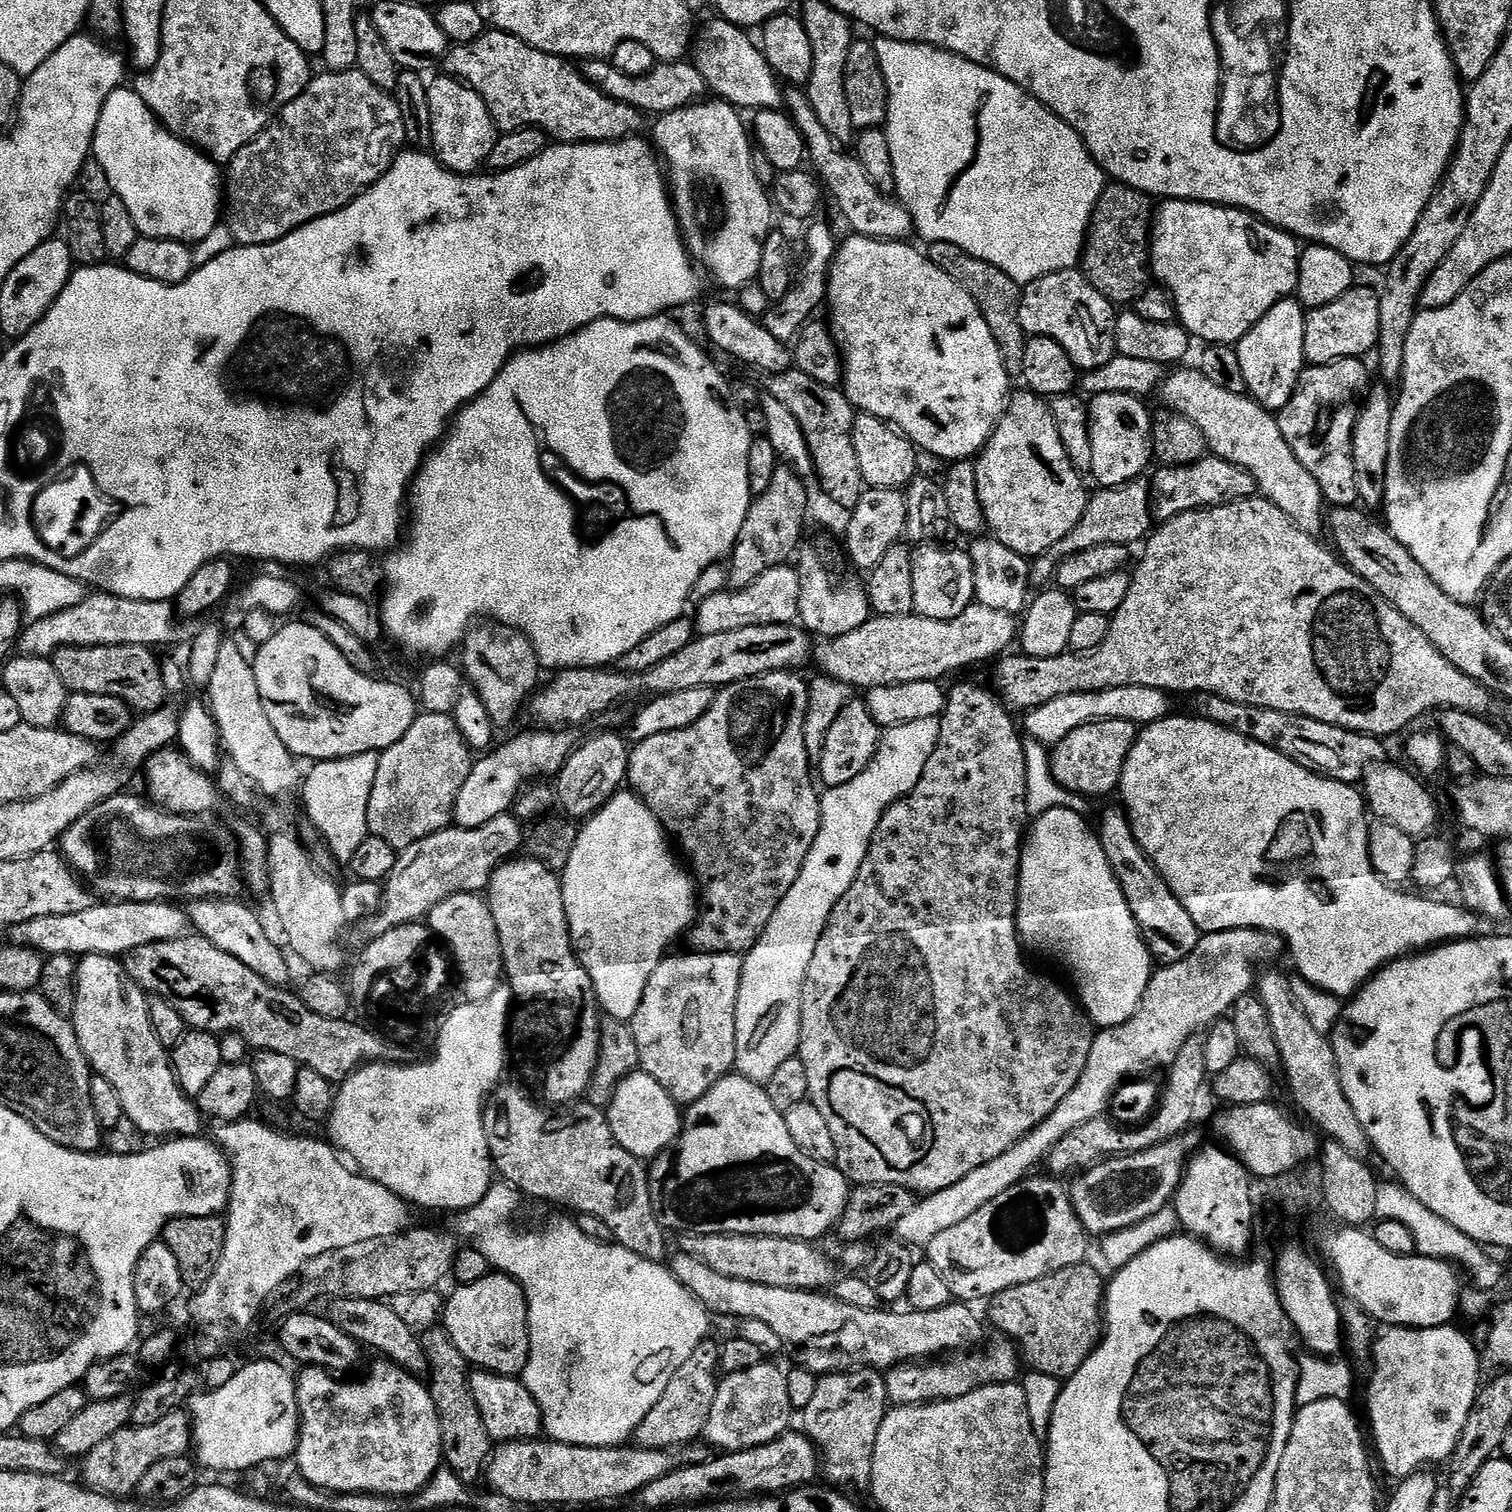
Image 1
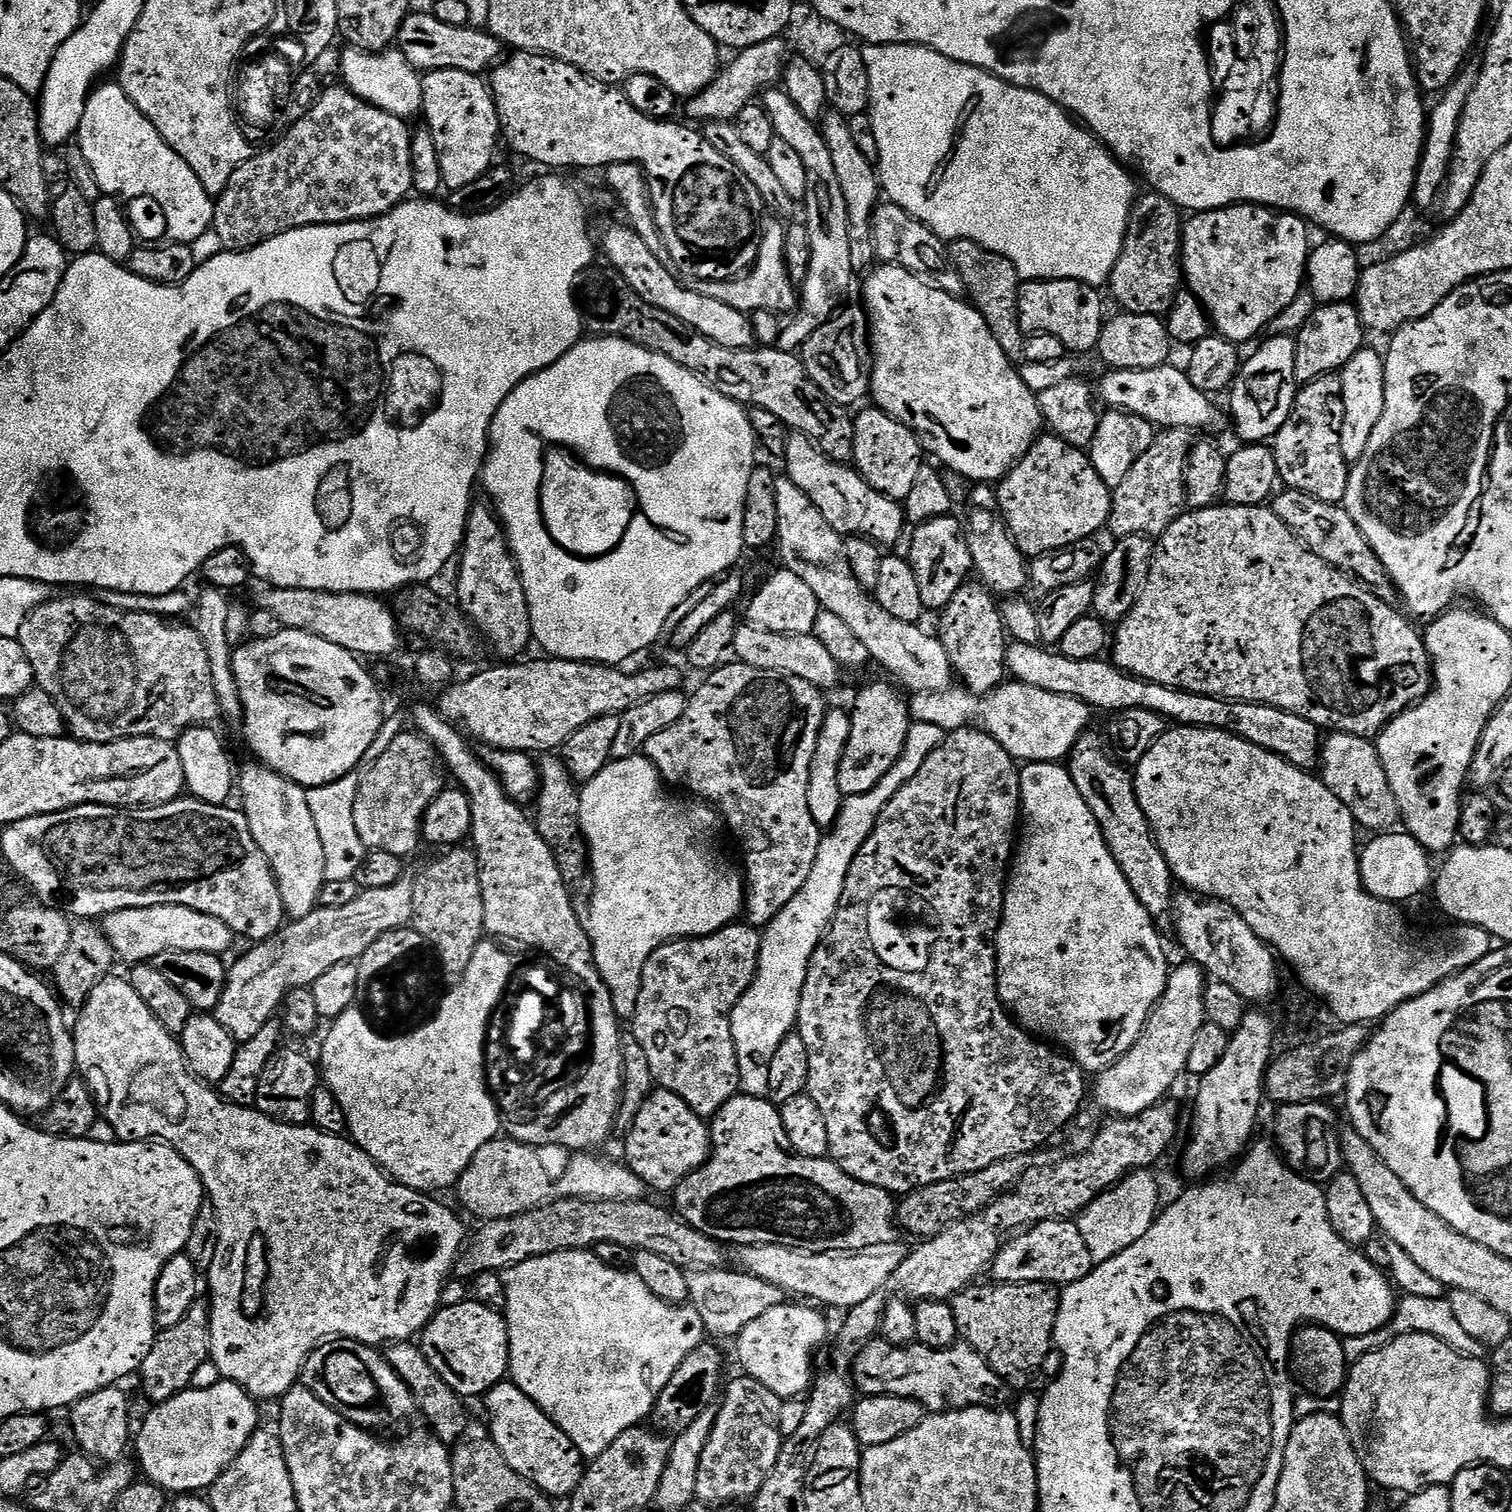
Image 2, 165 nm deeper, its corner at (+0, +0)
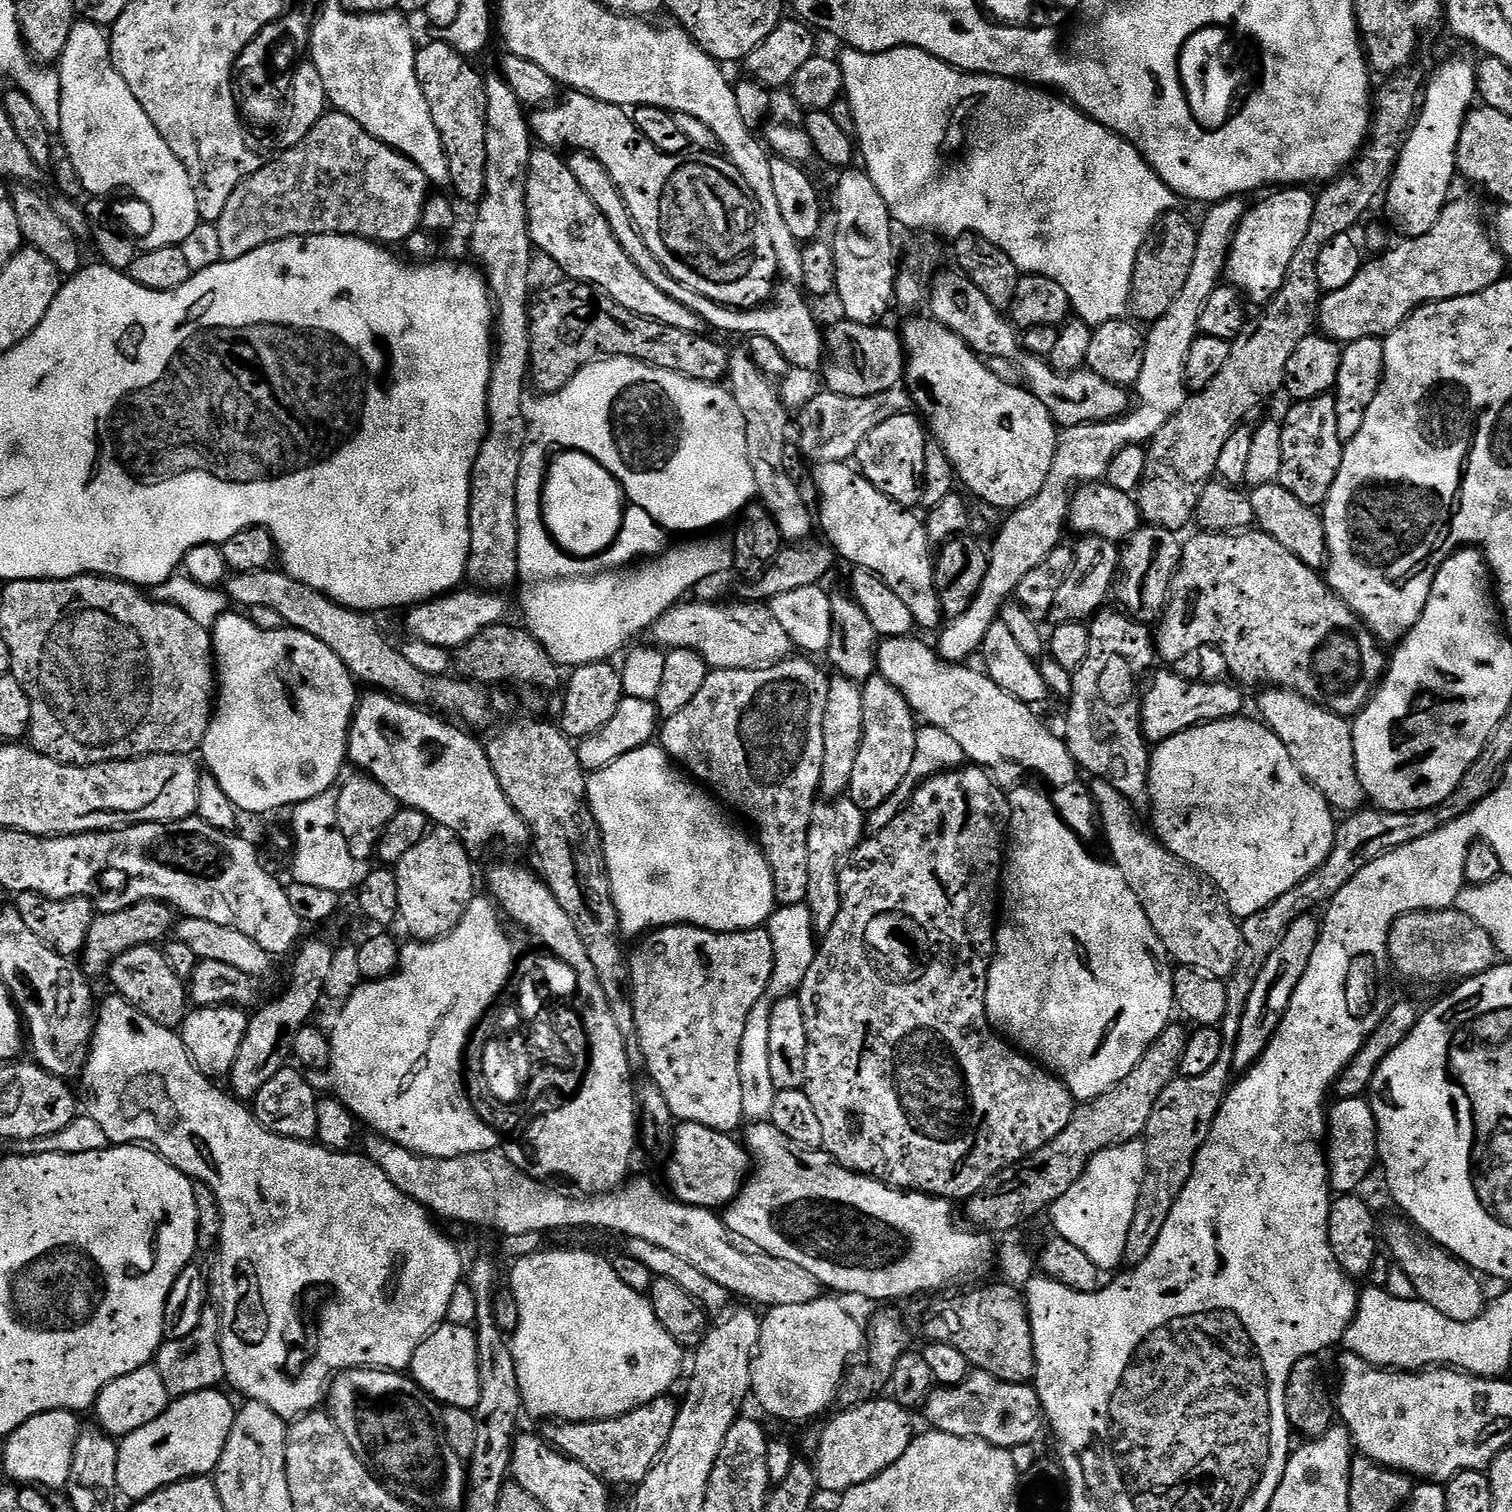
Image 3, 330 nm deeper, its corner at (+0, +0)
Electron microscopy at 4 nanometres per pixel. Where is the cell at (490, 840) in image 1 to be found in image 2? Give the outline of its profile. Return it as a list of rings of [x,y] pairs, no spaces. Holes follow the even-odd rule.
[[[405,878],[382,890],[363,890],[350,906],[317,907],[306,918],[285,923],[268,940],[253,943],[245,956],[237,958],[226,972],[222,998],[214,1015],[238,1042],[254,1038],[262,1026],[281,1011],[284,997],[294,988],[311,988],[321,974],[338,962],[355,962],[366,946],[412,919],[414,883]]]

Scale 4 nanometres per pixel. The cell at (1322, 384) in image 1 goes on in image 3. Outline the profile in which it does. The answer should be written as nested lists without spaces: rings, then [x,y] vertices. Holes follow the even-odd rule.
[[[1325,394],[1293,403],[1291,406],[1293,408],[1285,416],[1282,416],[1284,425],[1282,430],[1282,470],[1278,483],[1286,490],[1290,490],[1290,494],[1294,494],[1294,498],[1298,498],[1298,502],[1320,506],[1327,500],[1330,490],[1334,486],[1334,478],[1338,478],[1338,470],[1342,466],[1342,454],[1344,453],[1345,441],[1341,440],[1338,434],[1336,398],[1335,395]]]

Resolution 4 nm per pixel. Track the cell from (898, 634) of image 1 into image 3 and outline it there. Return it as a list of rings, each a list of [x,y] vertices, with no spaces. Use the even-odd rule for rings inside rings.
[[[681,602],[668,609],[650,629],[655,643],[661,649],[685,648],[694,650],[708,664],[709,669],[746,670],[766,668],[793,655],[794,645],[790,634],[782,630],[771,607],[760,602],[736,604],[708,604],[712,602]]]

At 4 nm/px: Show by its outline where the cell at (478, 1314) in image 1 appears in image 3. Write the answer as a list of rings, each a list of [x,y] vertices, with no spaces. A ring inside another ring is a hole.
[[[445,1322],[418,1346],[410,1365],[410,1375],[417,1389],[427,1392],[441,1405],[461,1410],[475,1410],[480,1393],[480,1367],[476,1332],[466,1325]]]

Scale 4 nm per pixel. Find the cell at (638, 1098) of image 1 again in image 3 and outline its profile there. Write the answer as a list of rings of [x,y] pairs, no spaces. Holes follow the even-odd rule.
[[[680,1122],[675,1125],[674,1135],[672,1138],[672,1143],[670,1145],[670,1153],[672,1152],[672,1157],[668,1160],[668,1184],[672,1189],[670,1189],[671,1195],[675,1199],[679,1200],[682,1204],[689,1204],[690,1206],[698,1206],[699,1208],[711,1208],[713,1210],[723,1209],[725,1206],[732,1203],[732,1200],[740,1193],[741,1188],[744,1186],[745,1180],[748,1179],[750,1175],[750,1157],[746,1151],[745,1145],[741,1143],[739,1139],[733,1138],[729,1133],[719,1132],[718,1130],[710,1130],[710,1126],[702,1126],[698,1122]]]

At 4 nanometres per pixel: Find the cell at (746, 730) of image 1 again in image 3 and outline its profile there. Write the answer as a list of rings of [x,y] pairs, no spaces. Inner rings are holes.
[[[796,659],[780,660],[766,668],[709,671],[690,706],[682,706],[678,714],[667,717],[658,732],[659,747],[685,773],[707,785],[729,809],[737,808],[760,831],[758,843],[772,871],[776,903],[780,906],[802,904],[808,898],[808,831],[822,778],[822,714],[826,714],[830,679],[829,673],[808,661],[811,659]]]

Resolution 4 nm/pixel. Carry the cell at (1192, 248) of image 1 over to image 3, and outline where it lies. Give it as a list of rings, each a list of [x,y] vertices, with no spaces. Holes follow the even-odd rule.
[[[1304,186],[1281,187],[1268,194],[1273,196],[1258,201],[1242,218],[1228,251],[1226,280],[1249,301],[1267,302],[1284,285],[1290,258],[1298,254],[1302,238],[1306,238],[1306,230],[1310,230],[1310,218],[1314,218],[1316,196],[1308,192],[1311,191]]]

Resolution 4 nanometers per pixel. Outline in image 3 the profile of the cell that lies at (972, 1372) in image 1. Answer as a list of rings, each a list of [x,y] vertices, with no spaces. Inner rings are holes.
[[[873,1398],[864,1401],[862,1404],[853,1404],[845,1407],[843,1410],[840,1410],[844,1412],[838,1413],[821,1430],[820,1441],[816,1444],[814,1467],[817,1485],[823,1491],[825,1488],[828,1492],[836,1492],[835,1494],[849,1492],[854,1486],[874,1478],[882,1470],[886,1470],[890,1466],[894,1466],[894,1462],[898,1462],[898,1458],[902,1458],[902,1454],[906,1454],[906,1446],[910,1446],[910,1442],[914,1439],[914,1431],[912,1432],[913,1413],[890,1398],[880,1399]]]

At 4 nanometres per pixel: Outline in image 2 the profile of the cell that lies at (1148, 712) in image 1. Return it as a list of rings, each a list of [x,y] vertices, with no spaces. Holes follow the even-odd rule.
[[[1005,682],[986,696],[976,696],[963,686],[953,686],[939,692],[921,692],[910,700],[910,716],[917,724],[930,722],[945,732],[957,732],[959,728],[979,726],[1002,745],[1017,762],[1060,762],[1071,753],[1078,738],[1089,731],[1088,719],[1093,709],[1078,698],[1064,694],[1050,694],[1050,690],[1038,690],[1038,686],[1026,686],[1019,682]]]

